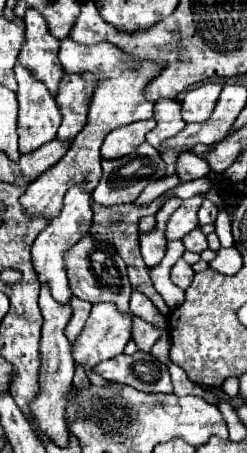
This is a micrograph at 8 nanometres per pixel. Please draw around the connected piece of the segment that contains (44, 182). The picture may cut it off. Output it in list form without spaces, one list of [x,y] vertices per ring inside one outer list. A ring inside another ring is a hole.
[[[65,38],[61,40],[59,60],[67,74],[91,72],[97,76],[97,84],[95,84],[95,94],[89,106],[89,118],[87,118],[85,128],[75,136],[67,154],[53,168],[49,168],[35,182],[31,182],[19,200],[27,216],[33,216],[33,218],[43,216],[47,220],[53,220],[61,212],[63,196],[71,186],[81,186],[85,192],[93,192],[93,188],[99,184],[101,180],[99,148],[111,130],[125,124],[133,124],[137,120],[153,118],[155,102],[149,102],[145,98],[145,86],[161,72],[159,64],[151,64],[147,60],[137,62],[129,54],[125,54],[123,50],[119,50],[117,46],[109,42],[83,46],[83,44],[73,42],[71,38]]]

